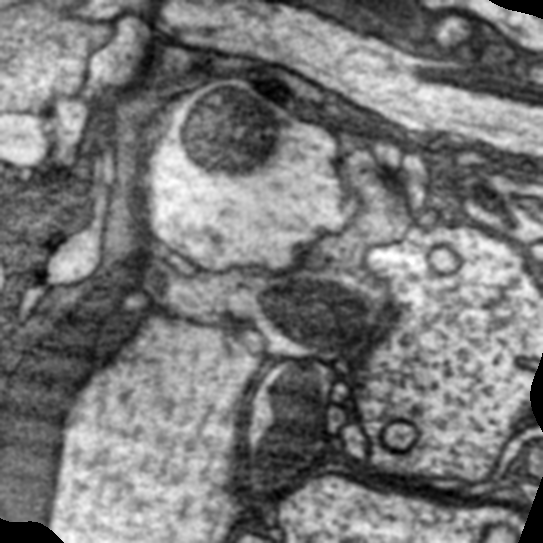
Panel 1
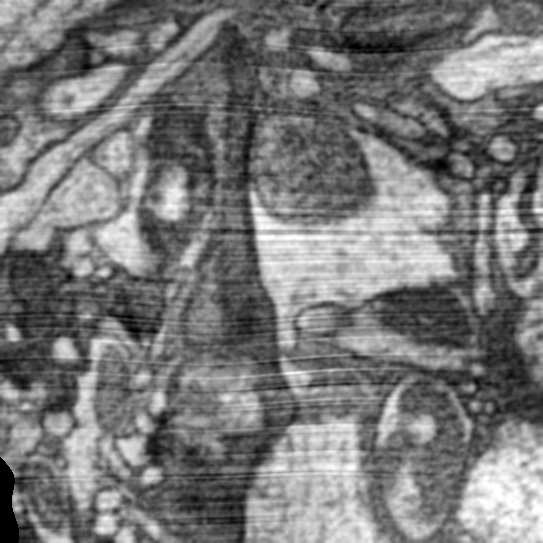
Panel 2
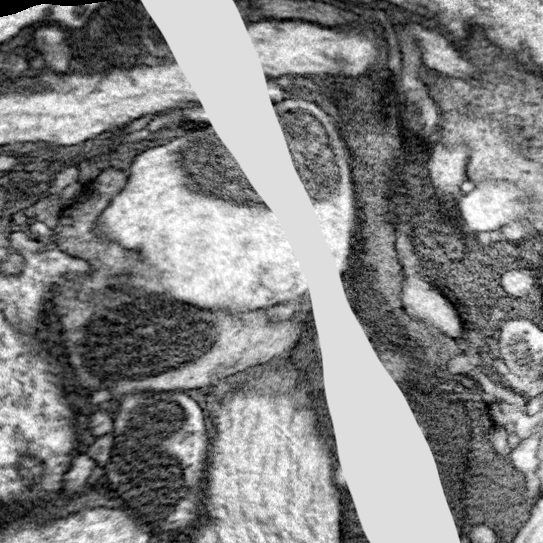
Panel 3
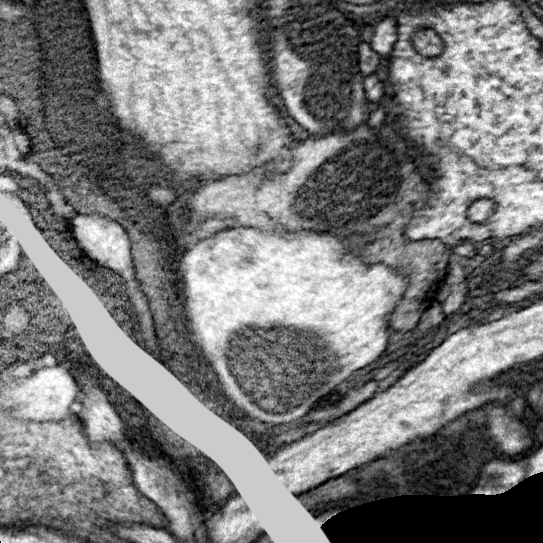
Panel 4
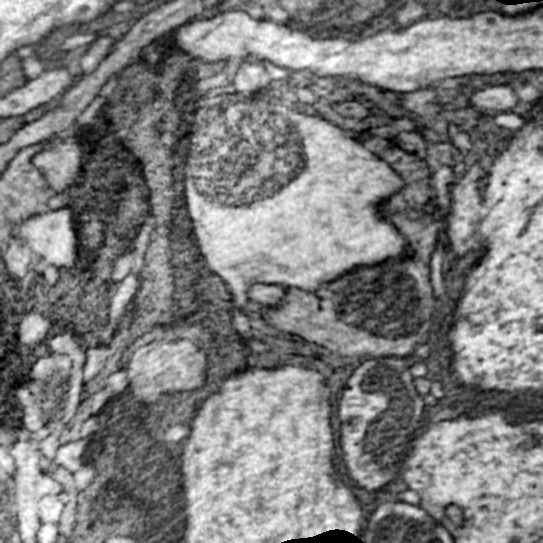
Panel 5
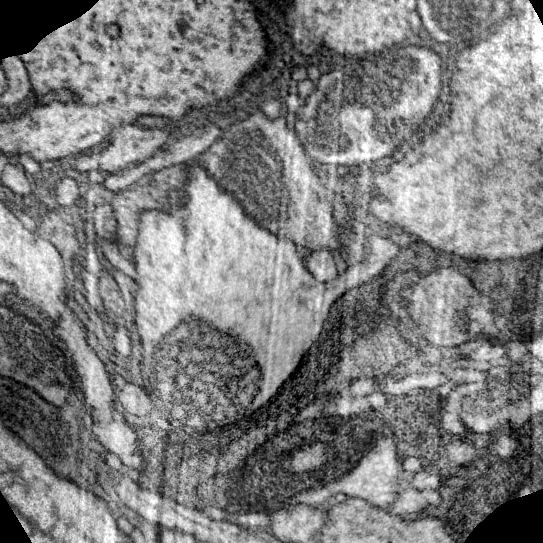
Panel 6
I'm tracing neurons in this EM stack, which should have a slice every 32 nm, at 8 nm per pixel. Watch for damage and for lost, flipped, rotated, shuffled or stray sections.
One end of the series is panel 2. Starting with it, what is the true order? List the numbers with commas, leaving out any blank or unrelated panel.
2, 6, 5, 3, 4, 1

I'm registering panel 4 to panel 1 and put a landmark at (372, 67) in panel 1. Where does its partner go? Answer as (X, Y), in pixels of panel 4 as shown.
(424, 405)

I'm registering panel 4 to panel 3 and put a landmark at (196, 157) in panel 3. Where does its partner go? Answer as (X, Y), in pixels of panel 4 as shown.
(322, 365)

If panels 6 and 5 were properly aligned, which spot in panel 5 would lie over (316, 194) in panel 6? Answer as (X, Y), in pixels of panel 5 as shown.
(341, 344)

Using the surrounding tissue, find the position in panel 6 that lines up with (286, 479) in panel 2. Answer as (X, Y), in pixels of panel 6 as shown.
(489, 224)

